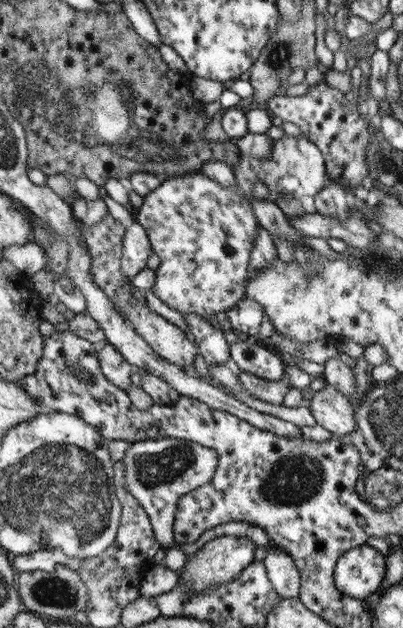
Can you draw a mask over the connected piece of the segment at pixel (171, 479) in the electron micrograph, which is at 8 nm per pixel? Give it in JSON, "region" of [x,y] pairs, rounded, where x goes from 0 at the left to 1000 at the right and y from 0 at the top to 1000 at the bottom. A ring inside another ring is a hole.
{"region":[[[407,697],[328,704],[303,734],[315,780],[367,815],[390,858],[409,874],[444,871],[432,847],[444,801],[462,787],[524,764],[543,739],[538,718],[469,701]]]}

